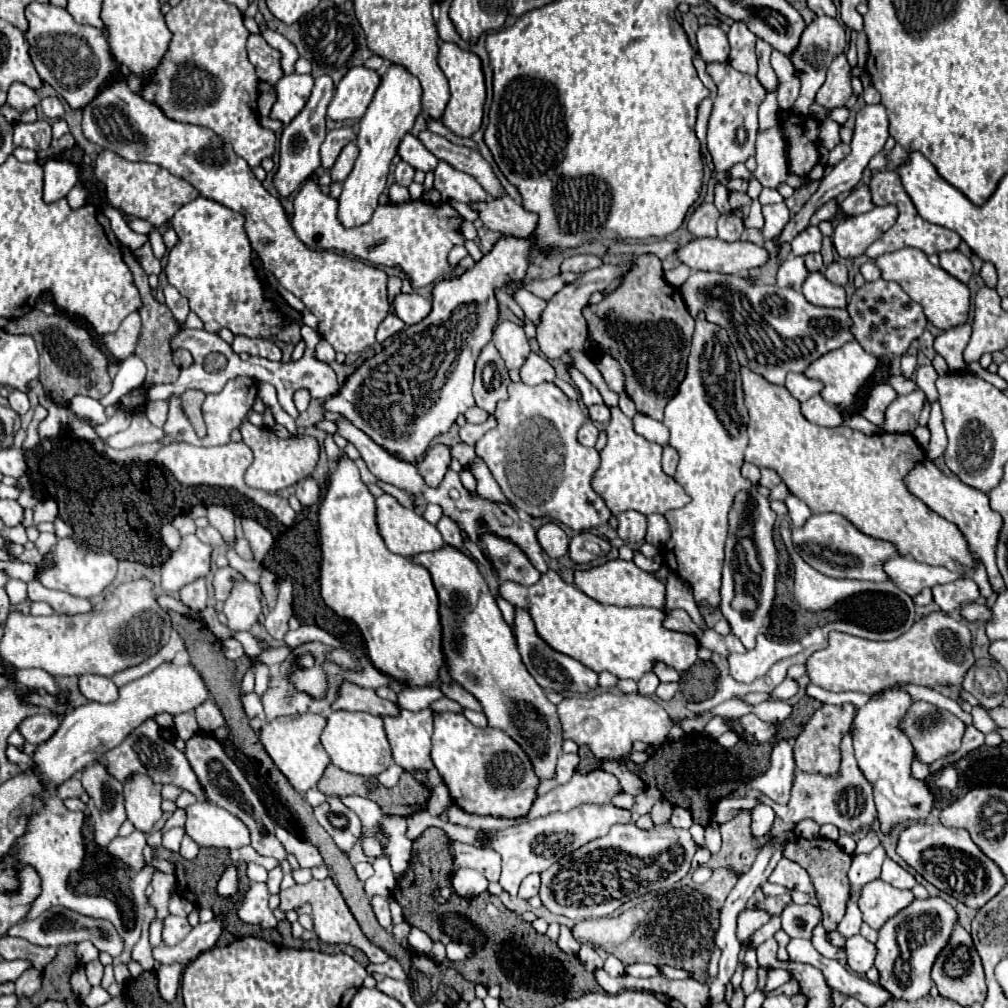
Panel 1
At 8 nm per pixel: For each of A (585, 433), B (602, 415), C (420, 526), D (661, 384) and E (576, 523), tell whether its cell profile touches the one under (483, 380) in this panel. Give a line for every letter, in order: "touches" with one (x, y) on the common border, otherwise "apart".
A: apart
B: apart
C: apart
D: apart
E: touches (502, 399)

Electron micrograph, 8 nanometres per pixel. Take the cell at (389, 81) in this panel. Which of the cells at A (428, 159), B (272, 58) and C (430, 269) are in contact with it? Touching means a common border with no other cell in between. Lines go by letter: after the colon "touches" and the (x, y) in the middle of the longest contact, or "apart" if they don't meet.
A: touches (400, 141)
B: apart
C: touches (353, 226)

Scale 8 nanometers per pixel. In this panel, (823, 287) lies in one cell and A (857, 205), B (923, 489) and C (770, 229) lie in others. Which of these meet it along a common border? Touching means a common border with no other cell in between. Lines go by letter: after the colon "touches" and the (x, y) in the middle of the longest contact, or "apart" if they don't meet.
A: apart
B: apart
C: apart

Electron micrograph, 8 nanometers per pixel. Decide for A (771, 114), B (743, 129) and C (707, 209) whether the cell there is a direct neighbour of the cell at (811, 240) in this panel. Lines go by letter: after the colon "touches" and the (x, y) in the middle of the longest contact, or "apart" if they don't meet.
A: apart
B: apart
C: apart

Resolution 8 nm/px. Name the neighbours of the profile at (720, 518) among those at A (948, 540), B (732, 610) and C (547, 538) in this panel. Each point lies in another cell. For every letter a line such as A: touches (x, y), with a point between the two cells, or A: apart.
A: touches (747, 411)
B: touches (726, 539)
C: apart

